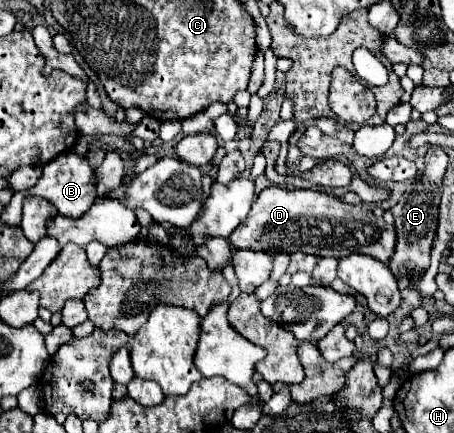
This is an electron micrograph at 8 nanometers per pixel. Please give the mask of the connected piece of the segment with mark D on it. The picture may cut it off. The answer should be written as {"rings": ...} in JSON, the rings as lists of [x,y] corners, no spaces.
{"rings":[[[269,186],[261,190],[253,202],[249,218],[237,226],[227,238],[237,250],[253,250],[275,254],[309,252],[315,256],[345,258],[351,254],[367,254],[381,262],[389,262],[395,250],[395,228],[377,218],[363,206],[343,204],[339,198],[319,190],[295,190]]]}

